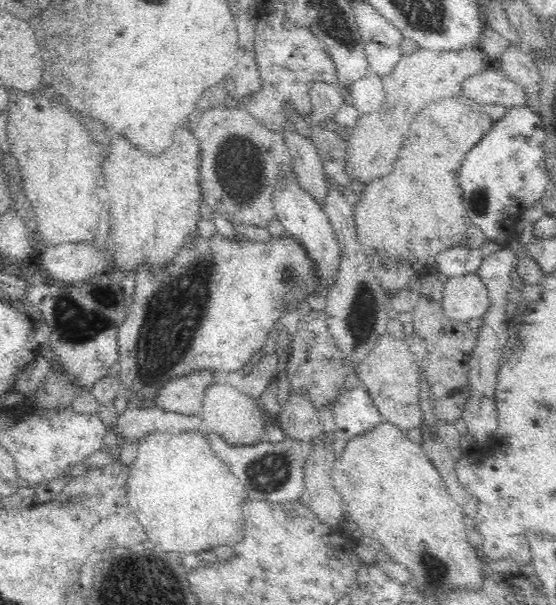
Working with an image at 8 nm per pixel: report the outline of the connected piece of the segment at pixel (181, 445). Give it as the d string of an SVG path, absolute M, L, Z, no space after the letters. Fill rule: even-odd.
M150 433L140 439L137 455L129 467L126 481L126 495L132 513L146 530L147 539L156 543L159 549L178 553L198 553L212 547L237 546L244 539L242 529L242 503L249 492L238 481L238 477L218 459L210 447L210 441L202 433Z

